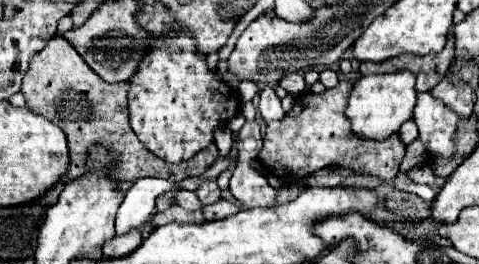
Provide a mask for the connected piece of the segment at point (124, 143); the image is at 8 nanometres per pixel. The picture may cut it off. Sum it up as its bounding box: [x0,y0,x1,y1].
[21,37,219,183]

